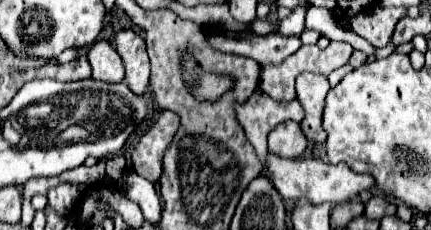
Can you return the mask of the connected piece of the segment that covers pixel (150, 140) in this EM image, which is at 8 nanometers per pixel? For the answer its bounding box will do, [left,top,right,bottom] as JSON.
[132,110,180,182]

